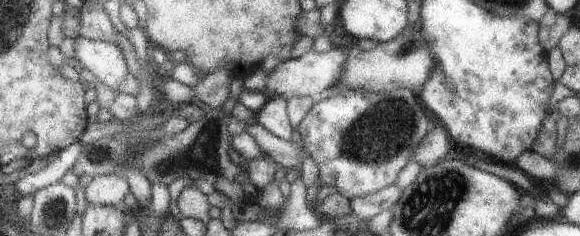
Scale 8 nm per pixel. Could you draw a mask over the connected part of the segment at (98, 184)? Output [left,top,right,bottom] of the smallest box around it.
[85,173,131,207]

